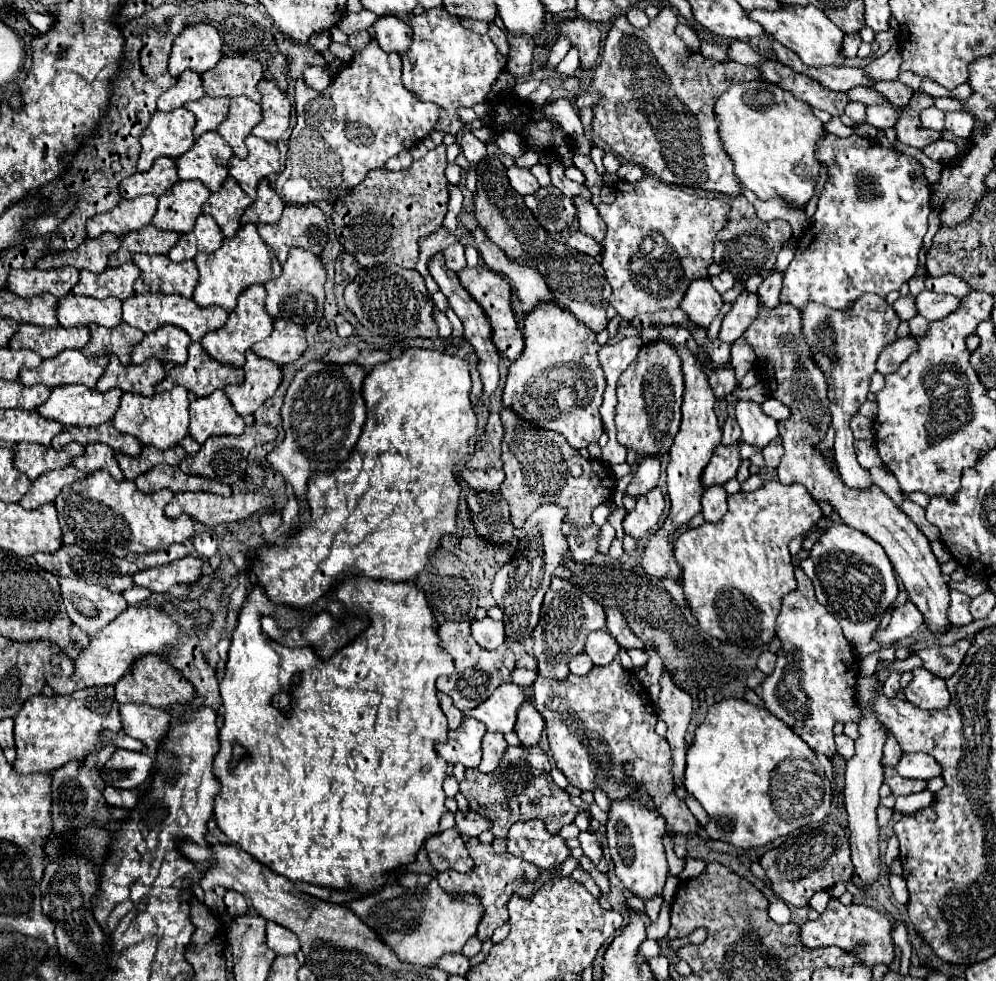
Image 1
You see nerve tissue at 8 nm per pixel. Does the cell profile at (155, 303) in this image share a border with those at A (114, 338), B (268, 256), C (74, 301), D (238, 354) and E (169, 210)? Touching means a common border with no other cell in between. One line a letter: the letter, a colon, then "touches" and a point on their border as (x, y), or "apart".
A: touches (134, 327)
B: touches (209, 305)
C: touches (121, 311)
D: touches (217, 329)
E: apart

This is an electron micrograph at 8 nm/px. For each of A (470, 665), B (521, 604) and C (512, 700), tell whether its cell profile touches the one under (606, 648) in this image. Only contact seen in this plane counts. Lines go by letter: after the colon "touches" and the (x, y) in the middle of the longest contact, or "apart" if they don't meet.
A: apart
B: apart
C: apart

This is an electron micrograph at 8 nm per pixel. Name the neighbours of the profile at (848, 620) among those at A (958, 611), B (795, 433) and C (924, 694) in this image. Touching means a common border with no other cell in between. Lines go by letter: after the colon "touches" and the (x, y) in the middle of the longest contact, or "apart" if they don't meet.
A: apart
B: touches (873, 540)
C: apart

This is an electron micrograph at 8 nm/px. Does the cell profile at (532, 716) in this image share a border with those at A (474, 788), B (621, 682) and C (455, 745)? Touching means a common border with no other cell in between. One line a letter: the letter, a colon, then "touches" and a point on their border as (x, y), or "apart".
A: touches (529, 746)
B: touches (539, 712)
C: apart

